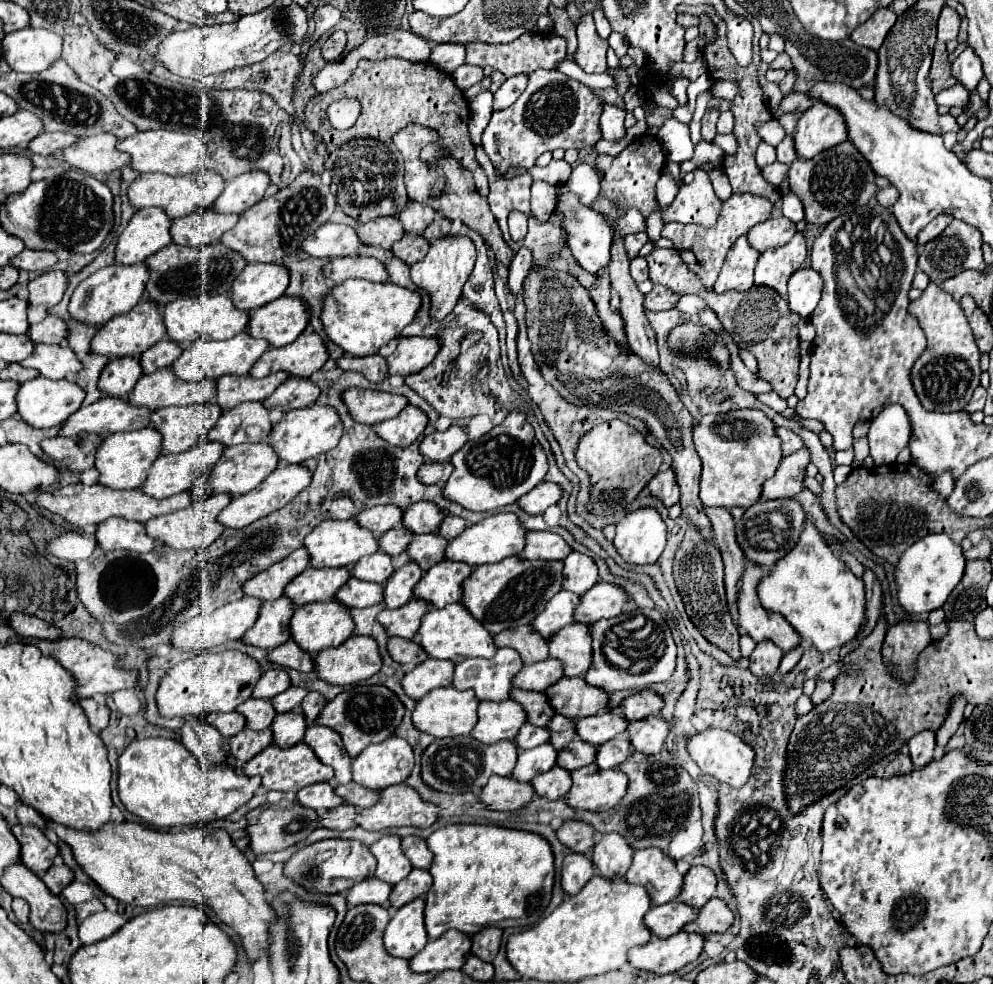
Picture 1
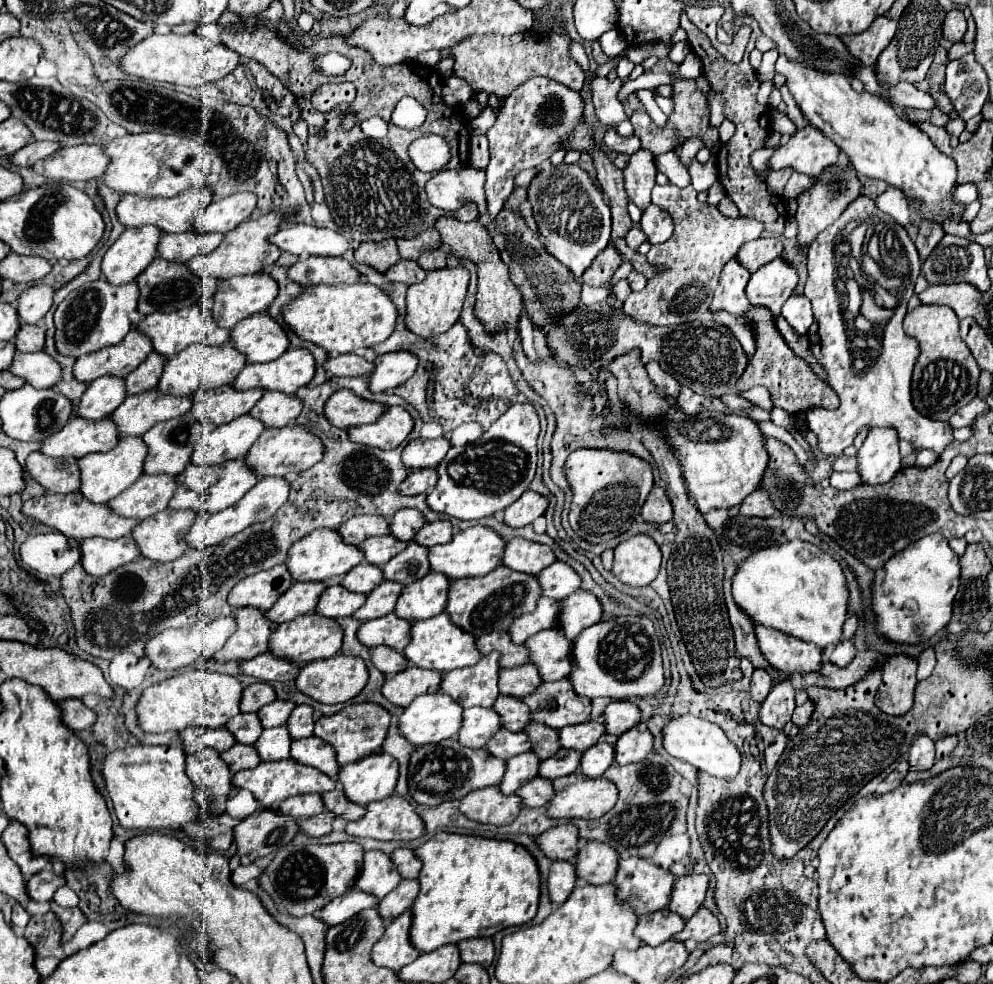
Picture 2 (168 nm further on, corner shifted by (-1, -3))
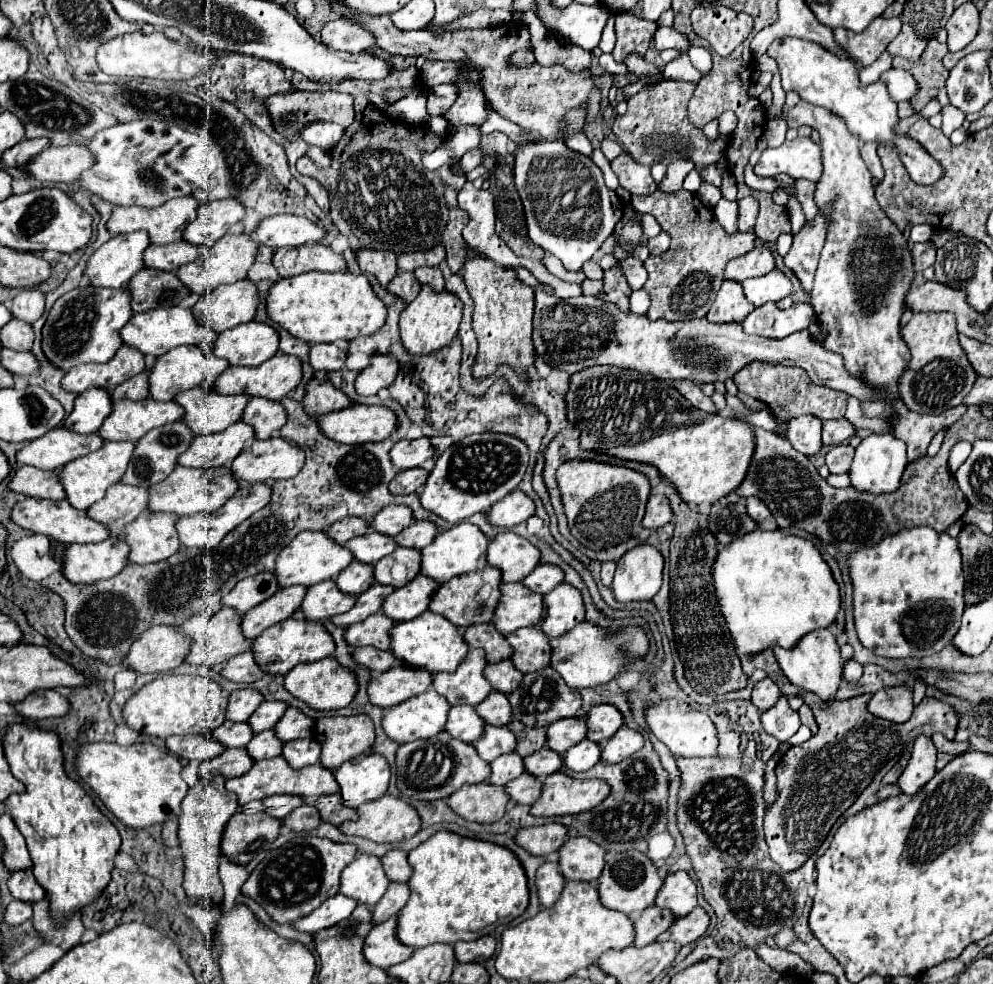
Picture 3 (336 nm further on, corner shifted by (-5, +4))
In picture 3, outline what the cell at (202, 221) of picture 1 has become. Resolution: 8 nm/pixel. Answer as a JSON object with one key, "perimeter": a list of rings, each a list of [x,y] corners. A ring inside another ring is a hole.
{"perimeter":[[[165,243],[165,245],[149,245],[145,249],[145,267],[161,269],[161,271],[177,271],[183,263],[189,263],[197,259],[199,247],[193,247],[193,243]]]}

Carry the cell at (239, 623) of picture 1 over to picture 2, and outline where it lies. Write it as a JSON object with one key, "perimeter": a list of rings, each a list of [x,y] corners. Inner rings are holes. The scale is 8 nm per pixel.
{"perimeter":[[[233,616],[227,618],[217,618],[211,624],[195,624],[189,628],[177,628],[177,630],[163,630],[157,636],[151,636],[145,642],[145,658],[151,660],[151,666],[159,668],[159,670],[179,670],[179,668],[187,668],[189,664],[193,664],[197,658],[205,658],[209,660],[217,650],[221,650],[221,646],[227,642],[229,634],[233,634],[235,630],[235,622]]]}

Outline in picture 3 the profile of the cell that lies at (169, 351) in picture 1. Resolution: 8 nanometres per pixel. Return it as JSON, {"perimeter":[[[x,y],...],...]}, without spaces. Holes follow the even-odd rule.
{"perimeter":[[[145,369],[145,371],[141,371],[139,375],[135,375],[133,379],[127,379],[125,383],[121,383],[121,385],[117,385],[115,389],[113,389],[113,393],[111,393],[111,397],[113,397],[113,401],[117,401],[117,399],[145,399],[145,397],[149,397],[149,369]]]}

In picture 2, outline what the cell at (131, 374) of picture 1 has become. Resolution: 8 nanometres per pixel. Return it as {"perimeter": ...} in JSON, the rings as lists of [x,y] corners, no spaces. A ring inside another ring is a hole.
{"perimeter":[[[101,378],[87,386],[85,394],[81,396],[77,416],[99,422],[113,414],[121,400],[125,400],[125,382],[117,382],[117,378]]]}

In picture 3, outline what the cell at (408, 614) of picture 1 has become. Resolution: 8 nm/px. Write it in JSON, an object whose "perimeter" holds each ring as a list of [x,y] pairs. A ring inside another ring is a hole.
{"perimeter":[[[383,611],[367,617],[365,621],[359,621],[351,625],[351,629],[345,631],[345,641],[351,647],[361,647],[361,645],[373,645],[377,649],[387,651],[391,647],[389,631],[393,629],[395,621],[385,617]]]}

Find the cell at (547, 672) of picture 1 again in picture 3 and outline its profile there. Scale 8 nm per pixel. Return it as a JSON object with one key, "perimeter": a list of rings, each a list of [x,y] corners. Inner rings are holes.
{"perimeter":[[[507,659],[507,661],[499,661],[495,665],[487,665],[485,667],[485,677],[493,685],[493,689],[509,695],[521,685],[521,679],[525,675],[521,671],[517,671],[513,667],[513,663],[509,663],[509,659]]]}

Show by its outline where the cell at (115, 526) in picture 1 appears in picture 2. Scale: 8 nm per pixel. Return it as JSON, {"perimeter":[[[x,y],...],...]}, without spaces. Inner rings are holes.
{"perimeter":[[[89,538],[81,542],[81,564],[89,576],[101,578],[113,572],[119,566],[139,558],[137,546],[133,538],[119,538],[119,540],[105,540],[105,538]]]}

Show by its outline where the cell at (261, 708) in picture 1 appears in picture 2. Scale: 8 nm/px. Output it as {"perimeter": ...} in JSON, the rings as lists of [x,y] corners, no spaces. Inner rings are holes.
{"perimeter":[[[237,714],[237,718],[231,718],[225,724],[225,730],[235,736],[235,742],[251,746],[261,736],[261,722],[257,714]]]}

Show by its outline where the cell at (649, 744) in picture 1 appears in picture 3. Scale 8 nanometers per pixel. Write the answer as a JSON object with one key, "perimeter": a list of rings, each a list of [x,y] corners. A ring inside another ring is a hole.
{"perimeter":[[[623,725],[609,741],[605,741],[601,745],[601,749],[603,749],[601,761],[603,763],[619,763],[619,761],[631,757],[633,753],[637,753],[643,745],[645,745],[643,735],[637,729]]]}

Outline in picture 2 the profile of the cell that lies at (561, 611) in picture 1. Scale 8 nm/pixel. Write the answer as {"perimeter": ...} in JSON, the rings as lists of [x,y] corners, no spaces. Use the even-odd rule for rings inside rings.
{"perimeter":[[[541,596],[537,600],[537,606],[533,612],[529,614],[521,614],[519,618],[515,618],[507,630],[507,634],[511,636],[513,644],[523,644],[527,636],[533,636],[541,630],[553,628],[555,620],[559,614],[559,602],[553,598],[545,598]]]}

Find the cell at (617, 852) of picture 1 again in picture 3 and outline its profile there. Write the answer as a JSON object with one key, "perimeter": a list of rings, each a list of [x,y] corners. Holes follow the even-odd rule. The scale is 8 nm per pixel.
{"perimeter":[[[567,839],[559,849],[561,873],[567,881],[595,881],[605,867],[607,851],[591,839]]]}

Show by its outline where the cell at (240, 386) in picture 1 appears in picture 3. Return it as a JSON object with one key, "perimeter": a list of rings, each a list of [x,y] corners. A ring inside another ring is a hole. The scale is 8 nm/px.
{"perimeter":[[[193,387],[181,391],[175,401],[185,409],[183,421],[195,435],[217,433],[241,419],[241,411],[249,403],[249,395],[221,395],[217,391],[205,391]]]}

